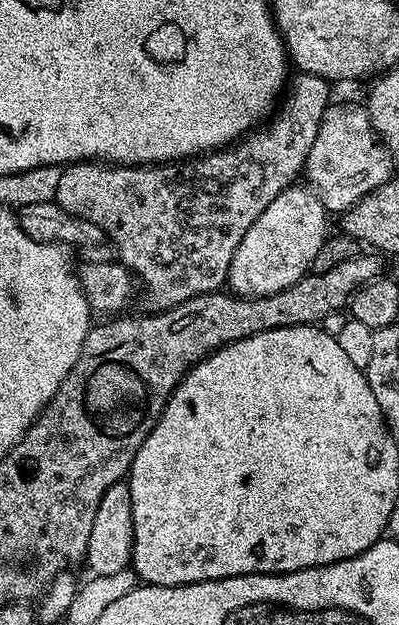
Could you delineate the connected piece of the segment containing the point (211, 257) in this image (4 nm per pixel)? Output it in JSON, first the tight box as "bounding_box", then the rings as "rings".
{"bounding_box":[54,73,333,313],"rings":[[[312,73],[292,76],[281,104],[266,124],[230,147],[206,155],[157,165],[116,165],[97,161],[64,165],[54,202],[65,212],[83,217],[102,230],[102,236],[114,246],[116,258],[135,274],[141,286],[141,297],[147,300],[146,308],[150,312],[161,313],[197,295],[222,290],[233,251],[237,251],[237,243],[241,243],[245,231],[253,227],[257,215],[261,215],[281,191],[296,184],[298,177],[295,176],[304,172],[309,147],[313,147],[317,127],[321,127],[321,115],[325,115],[327,106],[333,101],[331,89],[325,78]]]}

